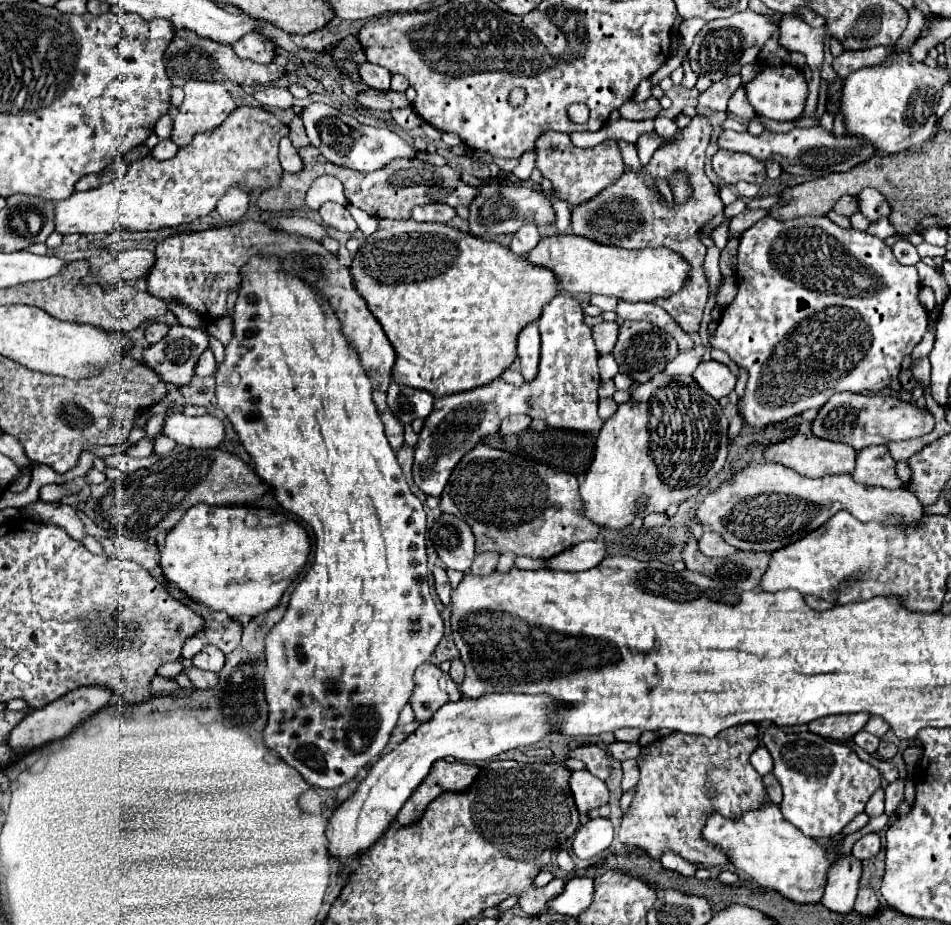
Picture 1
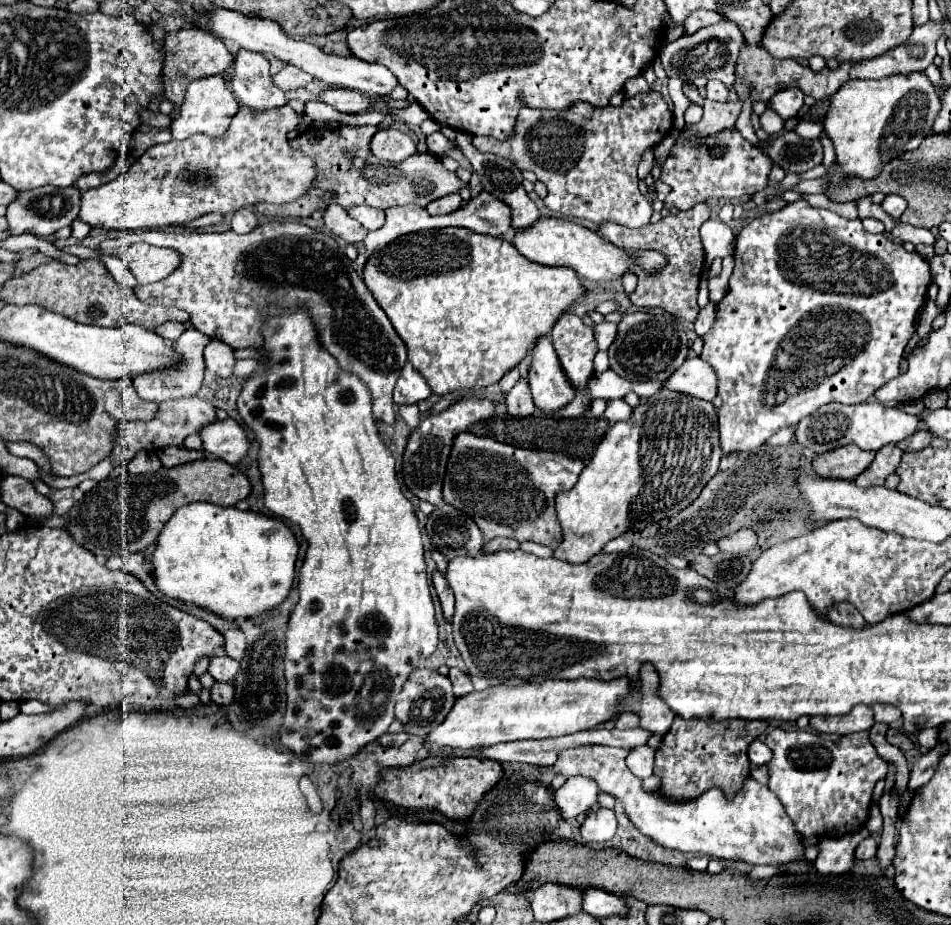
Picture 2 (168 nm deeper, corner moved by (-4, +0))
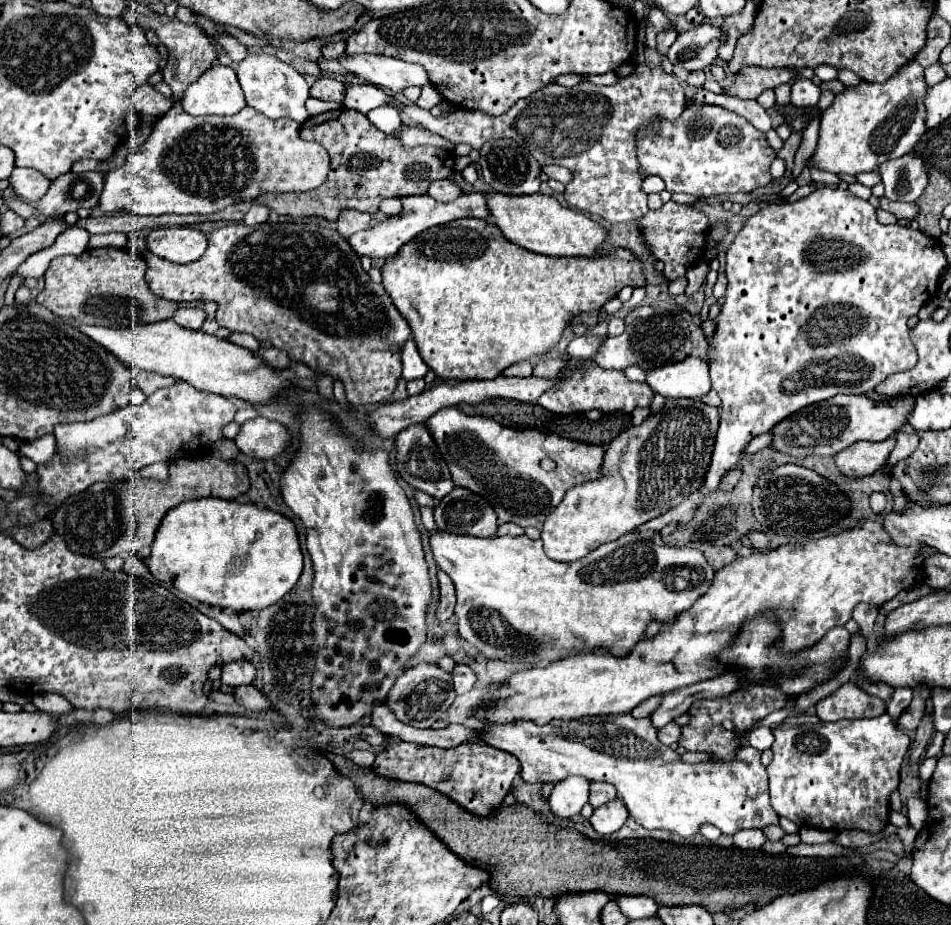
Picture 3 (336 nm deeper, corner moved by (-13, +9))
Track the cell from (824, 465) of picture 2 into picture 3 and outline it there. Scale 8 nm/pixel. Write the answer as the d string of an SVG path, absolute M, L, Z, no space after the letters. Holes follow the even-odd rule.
M895 437L889 441L855 441L849 449L843 449L835 455L837 469L847 477L867 477L873 475L889 457L895 447Z

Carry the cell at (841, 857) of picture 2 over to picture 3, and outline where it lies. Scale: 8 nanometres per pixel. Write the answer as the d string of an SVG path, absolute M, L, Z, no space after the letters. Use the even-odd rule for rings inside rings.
M801 827L799 831L803 843L829 843L837 837L835 831L825 831L825 829L813 829L813 827Z

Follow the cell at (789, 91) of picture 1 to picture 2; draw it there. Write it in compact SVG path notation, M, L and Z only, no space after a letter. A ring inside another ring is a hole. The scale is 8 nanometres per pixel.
M780 90L780 94L774 94L768 104L784 120L788 120L788 118L794 118L798 114L798 110L802 108L804 94L800 90Z

